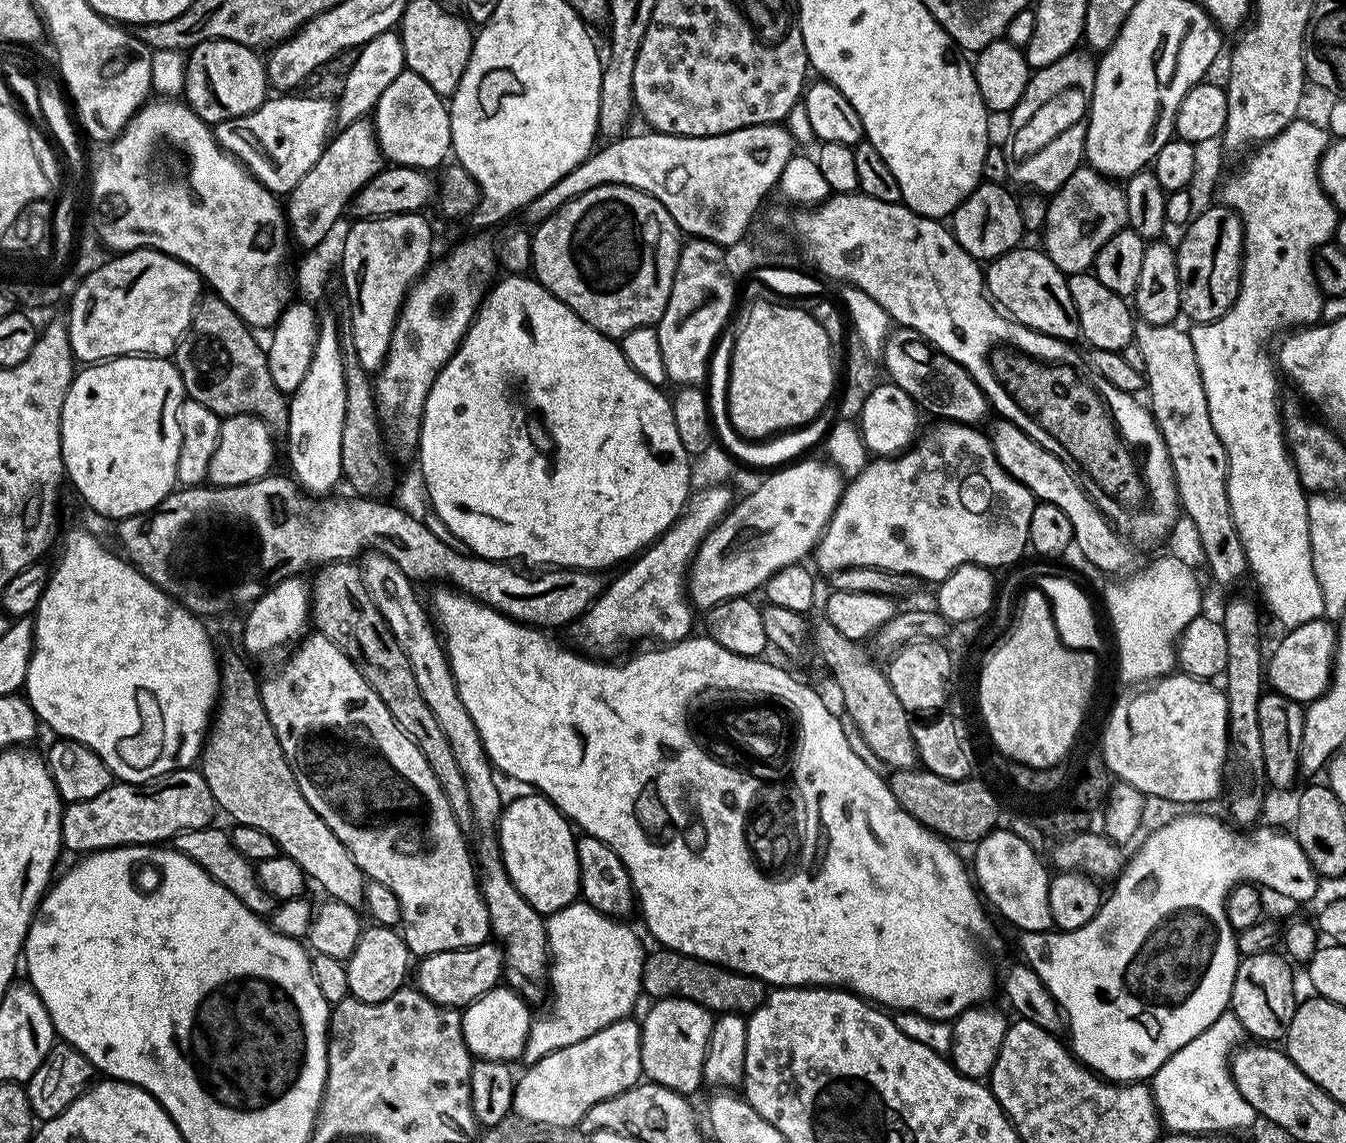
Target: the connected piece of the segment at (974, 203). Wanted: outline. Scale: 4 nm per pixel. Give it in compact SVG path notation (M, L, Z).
M982 182L951 214L952 235L956 237L962 250L976 257L977 261L991 262L996 257L1003 256L1021 243L1020 235L1025 235L1026 229L1017 197L1012 197L1008 190L1002 184Z

